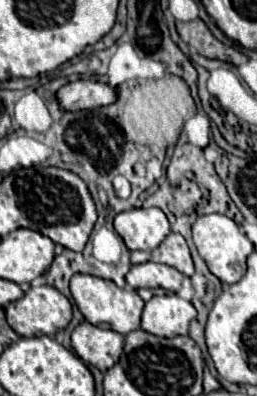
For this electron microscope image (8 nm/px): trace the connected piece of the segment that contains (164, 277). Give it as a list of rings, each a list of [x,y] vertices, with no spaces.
[[[156,262],[136,264],[126,274],[126,282],[132,288],[164,288],[164,290],[178,292],[182,286],[182,280],[184,280],[182,272],[178,272],[172,266],[156,264]]]

